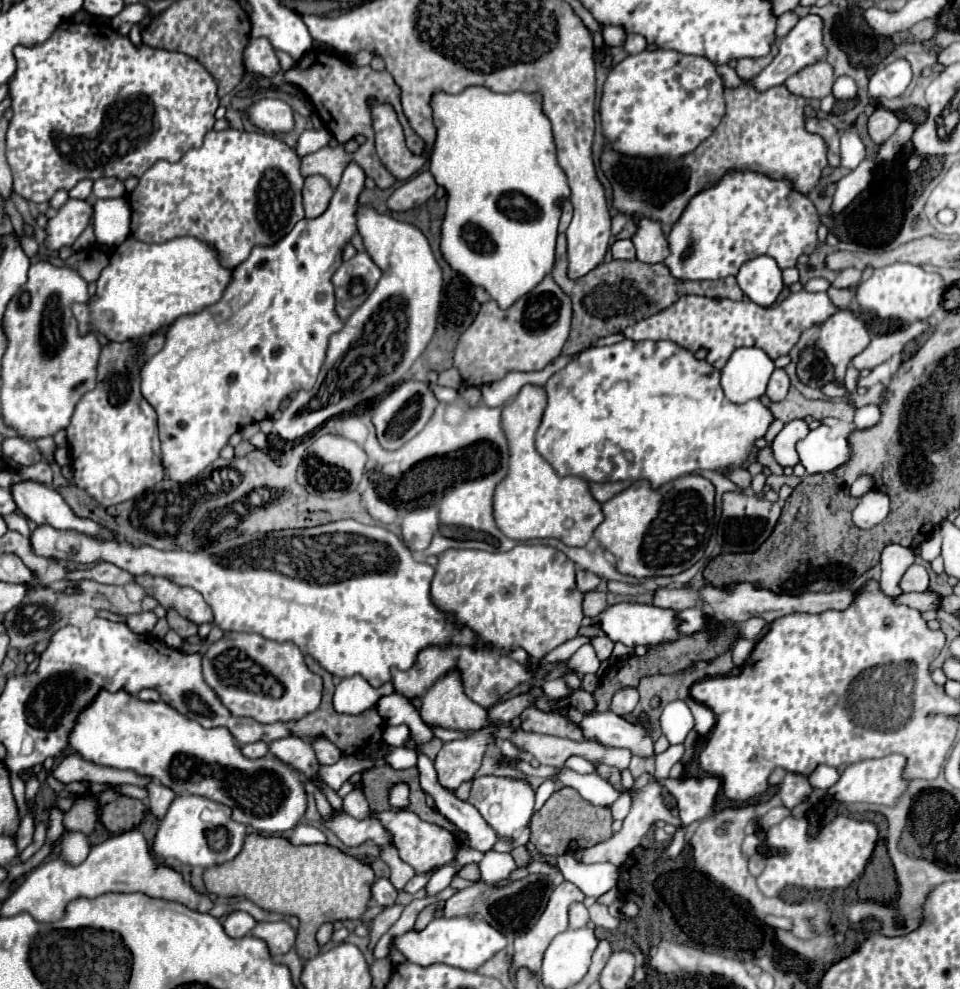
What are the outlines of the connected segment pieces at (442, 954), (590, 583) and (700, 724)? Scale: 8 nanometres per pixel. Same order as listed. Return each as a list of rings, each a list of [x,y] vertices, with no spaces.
[[[464,915],[464,917],[438,917],[434,919],[424,931],[408,931],[402,937],[394,937],[392,941],[408,961],[418,963],[422,967],[432,963],[446,963],[464,971],[476,971],[480,965],[484,965],[488,959],[492,959],[498,951],[502,951],[508,941],[500,931],[494,931],[484,919],[476,915]]]
[[[582,569],[576,573],[576,585],[578,585],[578,589],[580,589],[582,593],[594,591],[598,583],[600,583],[600,577],[594,575],[594,573],[588,573],[588,571],[582,571]]]
[[[692,697],[686,699],[686,705],[690,707],[690,711],[692,711],[694,719],[696,719],[696,727],[694,727],[694,731],[698,731],[700,735],[708,735],[710,729],[714,727],[714,713],[712,713],[706,705],[694,701]]]

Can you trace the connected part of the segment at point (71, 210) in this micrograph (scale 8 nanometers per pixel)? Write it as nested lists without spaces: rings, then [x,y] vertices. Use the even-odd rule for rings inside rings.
[[[68,199],[46,225],[44,245],[50,251],[58,251],[66,245],[72,245],[78,235],[88,227],[92,219],[92,203],[80,199]]]

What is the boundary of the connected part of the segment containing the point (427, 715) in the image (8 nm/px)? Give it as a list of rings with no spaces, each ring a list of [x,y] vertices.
[[[452,669],[446,675],[442,675],[424,695],[422,699],[422,709],[420,709],[420,717],[426,725],[440,725],[440,727],[448,727],[448,729],[458,729],[458,731],[476,731],[482,729],[488,719],[486,719],[488,711],[480,705],[476,705],[462,687],[462,679],[460,679],[460,671]]]

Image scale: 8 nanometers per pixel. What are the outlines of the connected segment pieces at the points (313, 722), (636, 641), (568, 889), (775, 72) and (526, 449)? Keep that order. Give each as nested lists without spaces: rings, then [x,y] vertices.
[[[306,657],[306,665],[310,667],[310,671],[314,671],[316,675],[320,675],[324,679],[324,697],[322,697],[322,705],[318,707],[318,711],[314,715],[306,715],[304,719],[296,721],[292,725],[292,733],[298,735],[298,737],[304,737],[304,739],[316,739],[318,735],[326,737],[328,741],[332,741],[340,751],[360,751],[362,747],[366,747],[366,743],[370,741],[370,737],[382,727],[382,717],[378,715],[376,707],[360,713],[360,715],[340,715],[332,709],[332,693],[334,693],[334,683],[332,683],[332,675],[322,669],[312,657]]]
[[[618,603],[602,611],[596,619],[606,635],[612,641],[620,641],[628,647],[636,645],[646,645],[646,647],[656,647],[662,643],[674,643],[680,639],[680,625],[676,619],[676,611],[654,607],[654,605],[644,605],[644,603]]]
[[[562,883],[558,885],[548,901],[546,911],[538,919],[538,923],[526,931],[526,935],[520,935],[514,941],[514,967],[516,969],[528,969],[530,973],[540,971],[542,963],[542,953],[550,945],[550,941],[568,929],[568,907],[574,901],[584,901],[584,893],[572,885],[572,883]]]
[[[806,15],[802,17],[796,27],[780,41],[780,51],[778,55],[772,59],[772,63],[768,67],[764,67],[758,75],[754,75],[754,79],[750,79],[750,87],[756,91],[768,91],[776,85],[782,85],[790,75],[798,73],[800,69],[820,61],[826,57],[826,49],[822,45],[822,19],[816,15]]]
[[[524,385],[518,395],[502,409],[502,429],[508,439],[510,461],[508,473],[494,489],[492,515],[498,529],[514,539],[560,539],[568,547],[586,547],[594,529],[604,515],[600,503],[590,495],[588,483],[580,477],[560,477],[534,447],[534,435],[546,407],[546,389],[540,385]]]

